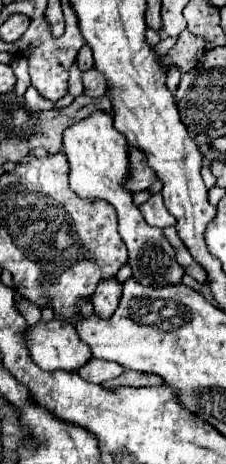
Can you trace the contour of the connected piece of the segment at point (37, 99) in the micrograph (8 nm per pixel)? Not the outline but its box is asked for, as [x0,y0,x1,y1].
[23,87,53,115]

